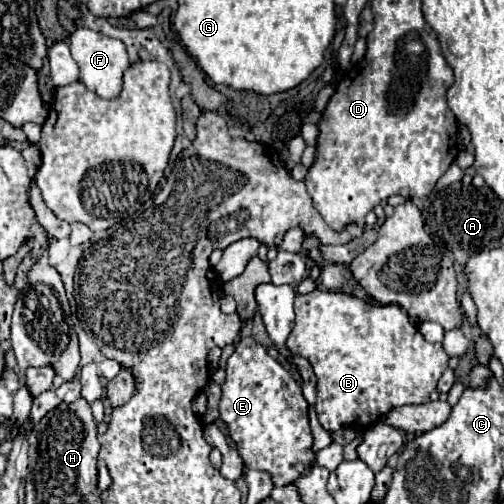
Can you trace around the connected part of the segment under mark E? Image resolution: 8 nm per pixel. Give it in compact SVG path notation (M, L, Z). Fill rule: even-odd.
M251 336L239 340L239 344L235 346L235 352L227 360L225 372L227 372L227 380L221 386L223 394L219 402L219 414L229 428L231 440L237 444L237 452L243 458L245 468L255 468L271 474L271 480L275 486L291 484L295 478L303 474L307 466L313 466L317 458L317 452L313 450L313 436L311 436L311 426L307 416L307 400L301 394L299 384Z

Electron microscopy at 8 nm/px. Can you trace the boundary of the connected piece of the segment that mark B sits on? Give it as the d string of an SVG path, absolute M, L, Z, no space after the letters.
M321 292L295 298L295 326L287 338L287 348L307 358L317 376L317 418L319 424L335 432L339 428L355 428L363 432L379 422L389 410L411 404L425 404L437 388L441 374L447 370L449 356L441 344L425 342L407 312L395 304L369 304L341 292Z

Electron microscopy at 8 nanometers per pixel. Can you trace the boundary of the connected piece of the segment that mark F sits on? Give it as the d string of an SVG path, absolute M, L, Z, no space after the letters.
M79 26L71 36L69 36L69 48L71 54L79 66L79 82L83 82L91 92L99 94L101 98L117 98L121 92L121 78L125 68L129 66L129 58L127 58L127 50L123 46L123 42L103 36L99 32L93 32L85 26Z

